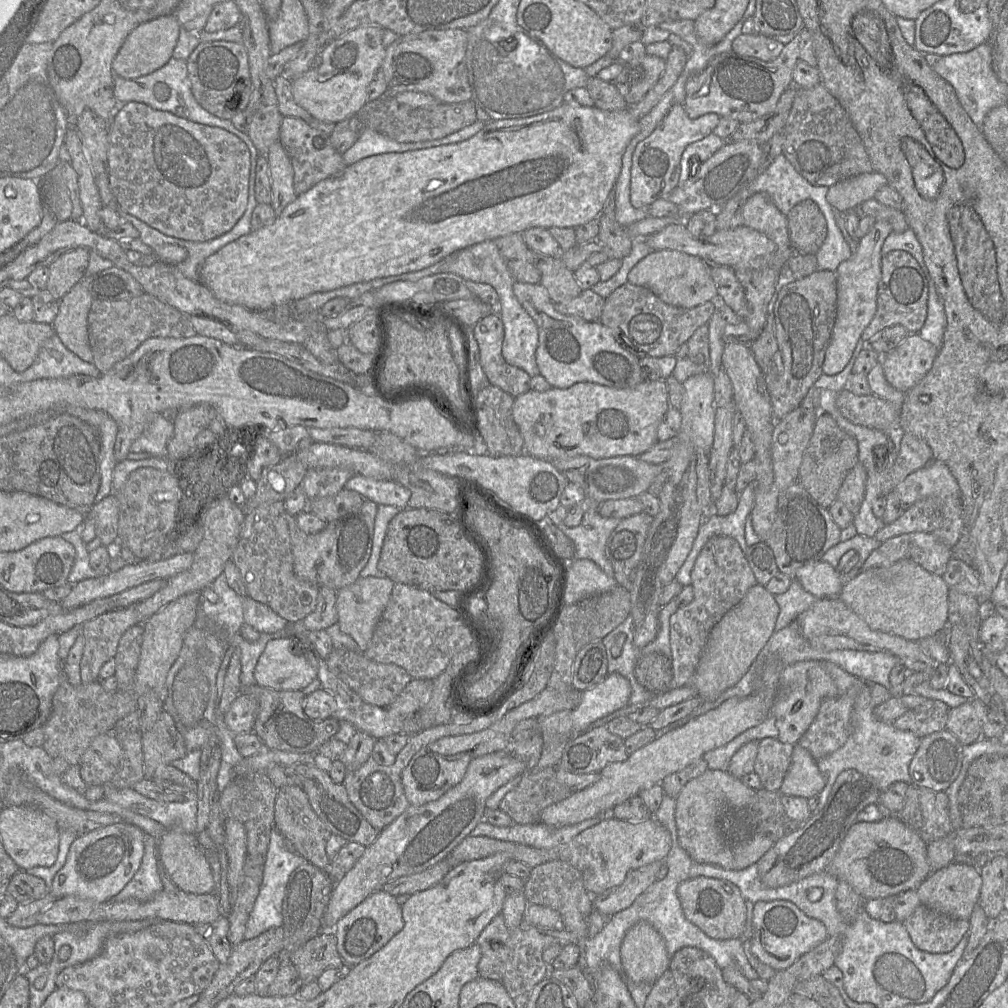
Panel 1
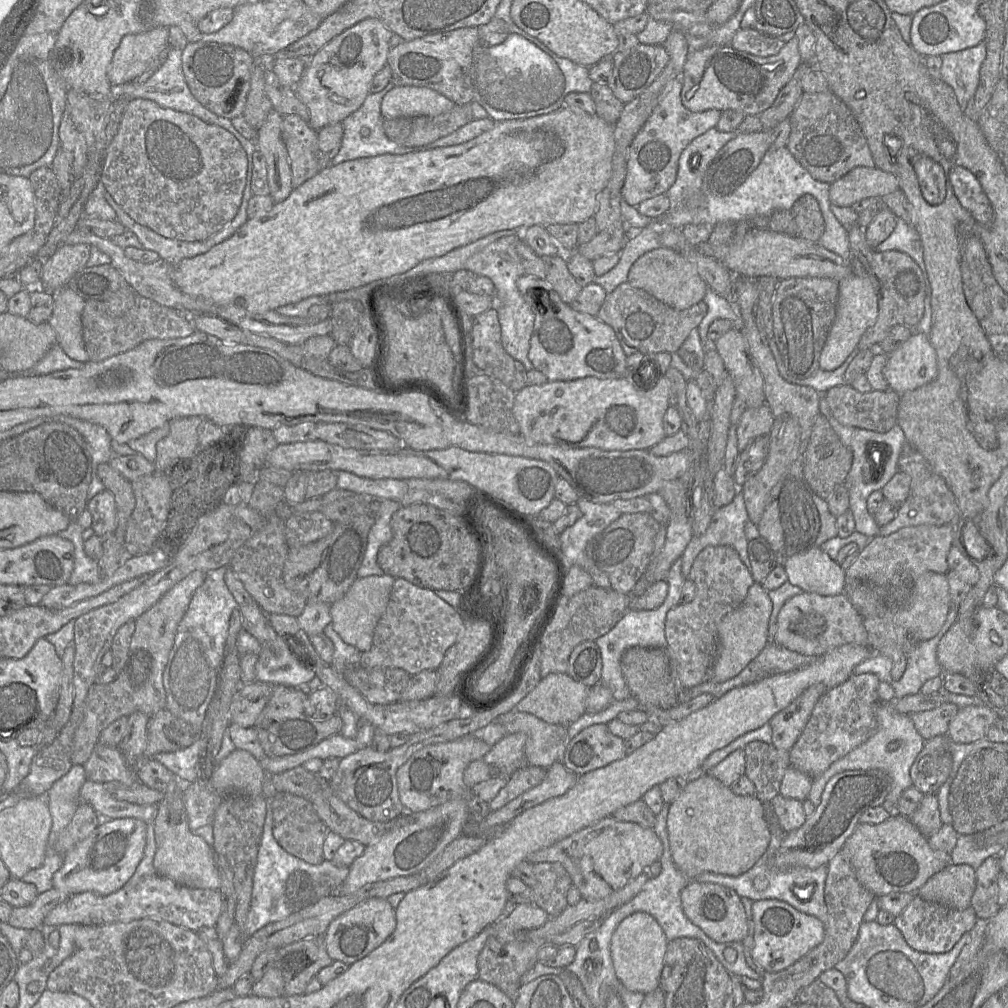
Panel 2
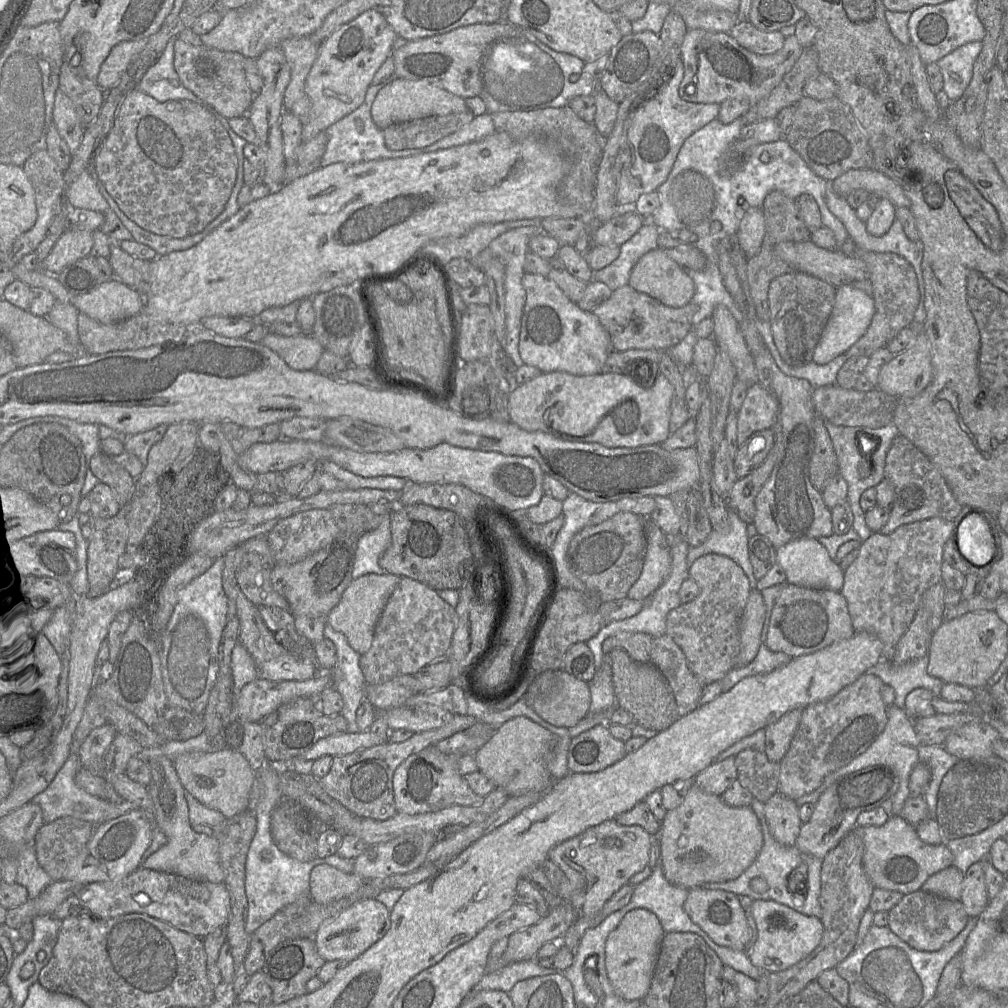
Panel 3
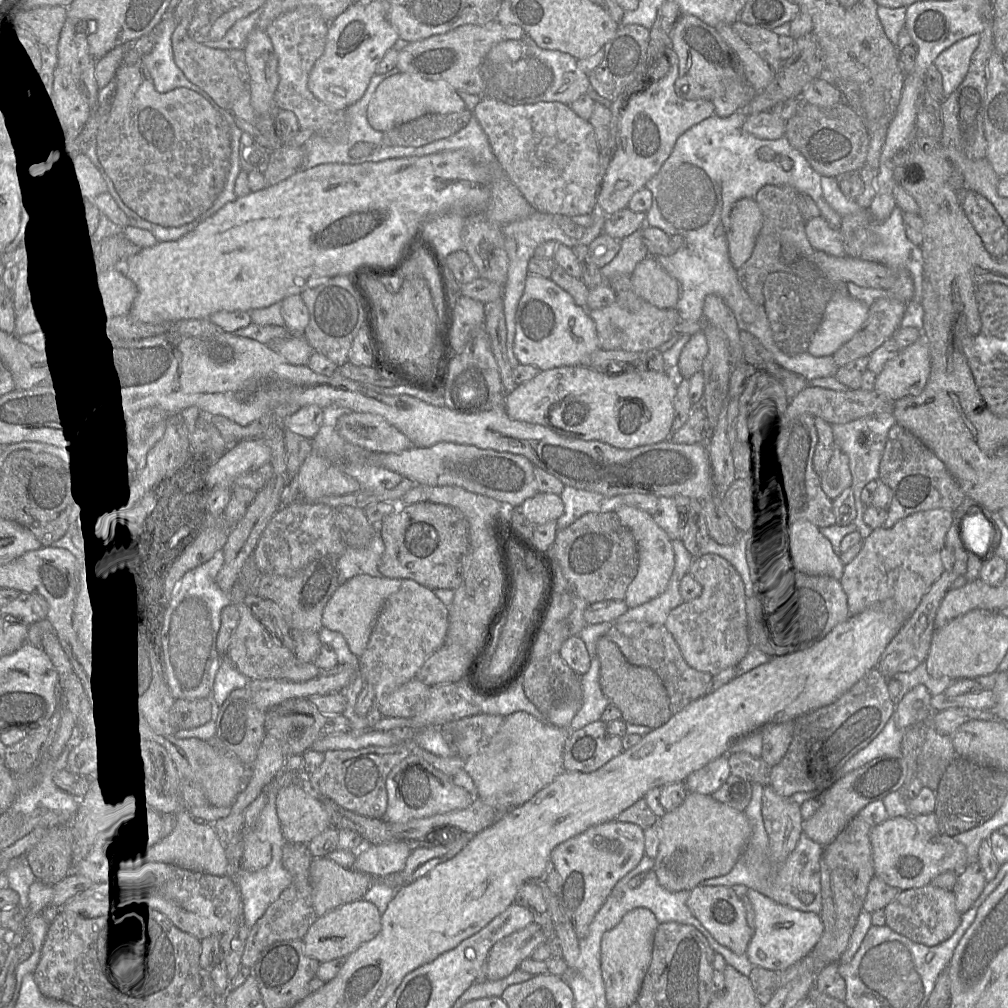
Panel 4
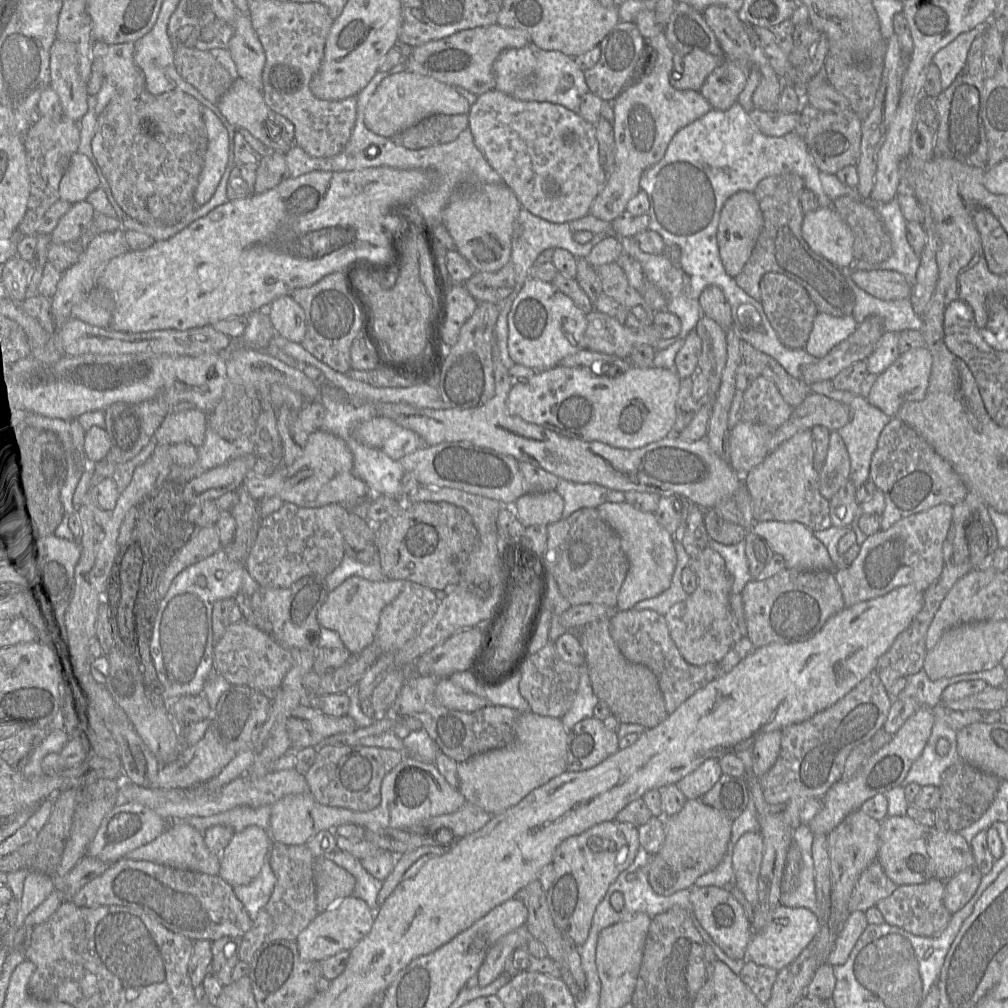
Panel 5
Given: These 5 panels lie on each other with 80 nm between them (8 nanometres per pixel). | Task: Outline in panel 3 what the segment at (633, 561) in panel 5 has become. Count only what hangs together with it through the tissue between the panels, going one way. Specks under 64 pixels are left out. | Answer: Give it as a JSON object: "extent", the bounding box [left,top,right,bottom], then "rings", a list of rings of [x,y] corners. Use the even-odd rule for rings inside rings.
{"extent":[627,519,671,600],"rings":[[[645,519],[646,553],[641,574],[631,586],[627,597],[644,600],[651,596],[670,573],[671,552],[667,535],[651,519]]]}

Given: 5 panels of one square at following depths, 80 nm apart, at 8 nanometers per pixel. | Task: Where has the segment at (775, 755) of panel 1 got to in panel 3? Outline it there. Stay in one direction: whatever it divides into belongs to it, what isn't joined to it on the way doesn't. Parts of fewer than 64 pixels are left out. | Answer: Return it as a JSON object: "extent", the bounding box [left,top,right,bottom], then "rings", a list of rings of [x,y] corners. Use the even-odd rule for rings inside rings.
{"extent":[735,749,780,804],"rings":[[[745,749],[735,756],[735,765],[738,774],[737,780],[752,793],[754,799],[764,804],[778,792],[780,763],[769,761],[765,752]]]}

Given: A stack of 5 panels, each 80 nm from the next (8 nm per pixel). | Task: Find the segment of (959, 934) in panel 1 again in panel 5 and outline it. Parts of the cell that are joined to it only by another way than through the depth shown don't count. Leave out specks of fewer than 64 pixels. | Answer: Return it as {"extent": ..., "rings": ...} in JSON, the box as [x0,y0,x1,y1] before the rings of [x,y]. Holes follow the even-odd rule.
{"extent":[876,880,952,937],"rings":[[[941,880],[901,885],[890,896],[880,900],[876,908],[889,925],[897,926],[916,936],[937,937],[946,929],[952,915],[944,905],[944,892],[945,881]]]}

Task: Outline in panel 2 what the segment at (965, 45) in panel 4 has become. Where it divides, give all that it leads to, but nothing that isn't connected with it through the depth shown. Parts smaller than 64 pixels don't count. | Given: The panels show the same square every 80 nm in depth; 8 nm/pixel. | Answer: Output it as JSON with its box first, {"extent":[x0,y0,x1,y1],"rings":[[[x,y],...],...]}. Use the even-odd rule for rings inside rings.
{"extent":[940,40,986,110],"rings":[[[985,40],[976,46],[940,56],[941,80],[949,85],[964,110],[979,84],[980,68],[986,57]]]}

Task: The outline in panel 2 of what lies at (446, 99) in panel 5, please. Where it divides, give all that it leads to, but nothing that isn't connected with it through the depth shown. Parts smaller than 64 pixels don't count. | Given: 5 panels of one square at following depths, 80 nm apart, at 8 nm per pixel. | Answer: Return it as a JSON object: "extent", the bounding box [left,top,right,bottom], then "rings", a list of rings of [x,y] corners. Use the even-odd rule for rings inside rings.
{"extent":[381,86,455,119],"rings":[[[396,86],[384,96],[381,114],[384,119],[437,116],[455,105],[446,96],[427,87]]]}

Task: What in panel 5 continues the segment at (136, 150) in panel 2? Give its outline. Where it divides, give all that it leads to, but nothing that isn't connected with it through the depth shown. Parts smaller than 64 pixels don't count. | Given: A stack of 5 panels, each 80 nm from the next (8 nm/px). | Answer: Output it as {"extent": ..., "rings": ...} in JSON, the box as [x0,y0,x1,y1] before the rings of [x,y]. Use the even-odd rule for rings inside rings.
{"extent":[91,41,208,225],"rings":[[[94,41],[92,44],[91,57],[93,60],[94,68],[98,69],[103,74],[105,80],[111,81],[115,86],[114,97],[105,107],[105,109],[98,115],[95,134],[91,142],[92,152],[110,186],[115,201],[125,214],[146,225],[173,225],[181,222],[197,208],[195,205],[194,193],[198,184],[200,173],[202,171],[204,157],[208,146],[206,127],[202,117],[203,105],[191,95],[180,90],[174,90],[159,95],[151,94],[146,88],[145,77],[137,66],[134,55],[135,42],[107,44],[101,41]],[[153,195],[158,195],[165,203],[165,211],[160,218],[154,218],[147,209],[147,199]]]}

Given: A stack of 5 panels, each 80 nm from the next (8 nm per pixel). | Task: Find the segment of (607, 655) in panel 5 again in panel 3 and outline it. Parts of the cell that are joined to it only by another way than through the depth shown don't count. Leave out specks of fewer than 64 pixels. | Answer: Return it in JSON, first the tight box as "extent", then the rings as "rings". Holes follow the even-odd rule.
{"extent":[608,647,679,732],"rings":[[[621,647],[613,648],[608,656],[611,660],[616,704],[632,715],[635,725],[661,732],[679,718],[672,689],[656,666],[633,660]]]}

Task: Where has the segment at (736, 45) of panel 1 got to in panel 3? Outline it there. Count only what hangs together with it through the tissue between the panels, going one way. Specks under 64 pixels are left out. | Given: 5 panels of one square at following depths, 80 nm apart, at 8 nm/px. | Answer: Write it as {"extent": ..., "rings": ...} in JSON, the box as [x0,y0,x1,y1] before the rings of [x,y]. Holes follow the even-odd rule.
{"extent":[729,21,785,55],"rings":[[[738,21],[729,35],[743,48],[759,55],[771,55],[783,47],[785,37],[780,31],[765,32],[749,21]]]}

